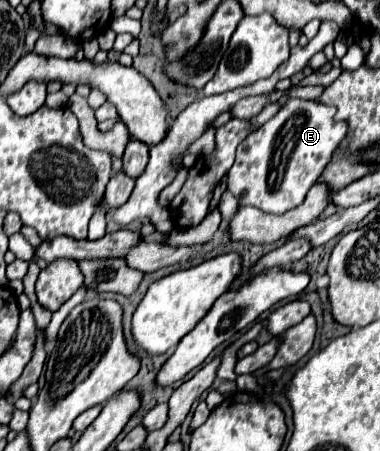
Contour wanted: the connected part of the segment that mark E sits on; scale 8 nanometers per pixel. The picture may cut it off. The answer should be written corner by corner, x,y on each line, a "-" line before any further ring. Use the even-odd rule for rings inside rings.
297,98
289,100
277,112
277,116
273,116
269,122
259,126
257,132
247,136
239,144
235,164
227,174
227,190
239,200
239,204
255,206
269,214
283,214
299,206
299,202
303,200
303,194
307,194
307,190
317,182
325,164
329,164
335,148
339,146
339,142
347,132
347,126
343,122
335,122
333,116
335,116
335,108
331,106
315,104
313,100
297,100

